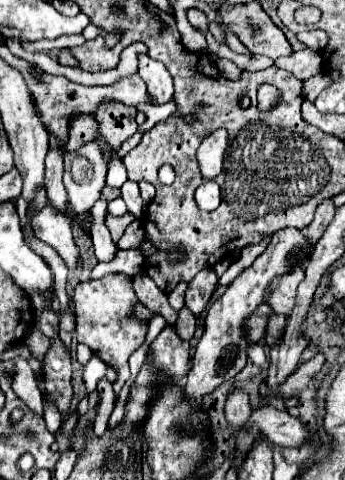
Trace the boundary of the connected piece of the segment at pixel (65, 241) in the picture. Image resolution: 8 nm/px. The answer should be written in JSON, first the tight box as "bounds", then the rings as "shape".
{"bounds":[33,203,79,271],"shape":[[[47,203],[45,209],[33,217],[33,231],[41,241],[51,245],[59,253],[59,257],[65,261],[69,271],[77,269],[79,245],[77,245],[75,235],[71,231],[71,219],[59,215]]]}

